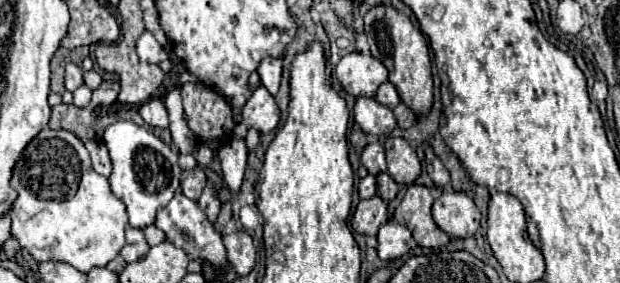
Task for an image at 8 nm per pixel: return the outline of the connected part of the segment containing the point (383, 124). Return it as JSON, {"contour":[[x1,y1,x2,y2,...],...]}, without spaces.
{"contour":[[356,98,354,120,362,132,370,136,388,136,396,128,392,110,382,106,376,98]]}

